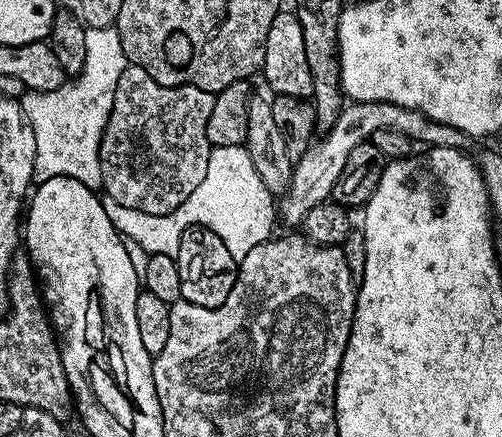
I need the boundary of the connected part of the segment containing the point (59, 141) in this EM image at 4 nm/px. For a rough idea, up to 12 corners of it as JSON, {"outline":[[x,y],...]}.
{"outline":[[114,25],[87,28],[80,75],[22,94],[34,181],[102,184],[100,143],[127,67]]}

